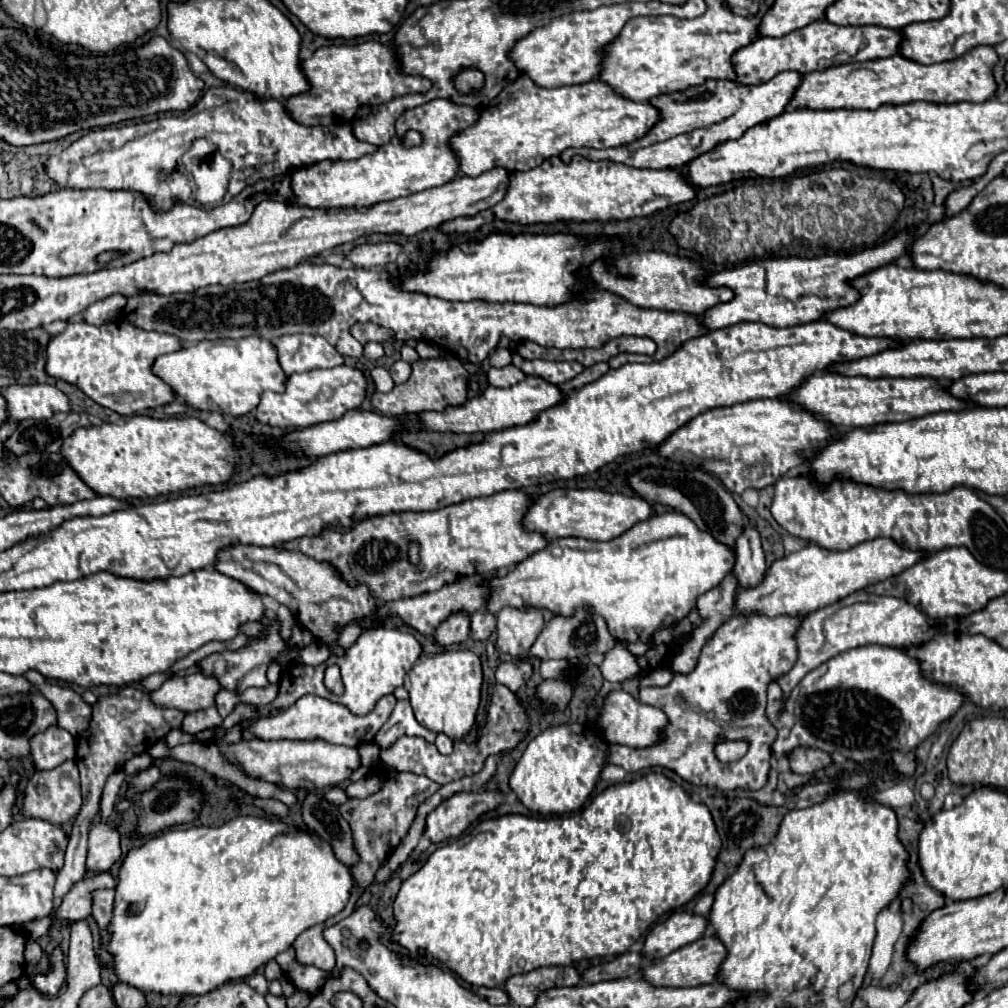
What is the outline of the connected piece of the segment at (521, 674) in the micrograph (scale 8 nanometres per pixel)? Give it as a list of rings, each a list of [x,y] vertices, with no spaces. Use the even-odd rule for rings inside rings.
[[[502,663],[496,669],[496,681],[506,685],[510,691],[518,691],[526,679],[532,675],[532,667],[528,663]]]

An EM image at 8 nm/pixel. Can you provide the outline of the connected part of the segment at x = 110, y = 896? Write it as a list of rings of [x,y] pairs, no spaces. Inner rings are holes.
[[[100,889],[92,893],[92,915],[98,921],[102,931],[108,931],[114,911],[114,891],[112,889]]]

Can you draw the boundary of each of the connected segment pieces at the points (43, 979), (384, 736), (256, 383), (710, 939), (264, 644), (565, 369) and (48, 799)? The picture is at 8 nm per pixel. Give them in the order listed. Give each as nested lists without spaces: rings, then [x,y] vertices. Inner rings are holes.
[[[56,949],[54,955],[52,955],[52,959],[54,959],[54,971],[52,973],[46,973],[46,975],[36,973],[34,977],[22,977],[22,979],[16,981],[18,987],[22,989],[24,985],[30,983],[32,987],[36,987],[36,991],[42,989],[42,993],[48,993],[50,997],[56,997],[58,991],[60,991],[60,987],[62,987],[62,983],[64,983],[64,977],[66,977],[66,971],[62,967],[62,957],[64,957],[62,951]]]
[[[398,701],[390,719],[384,723],[384,727],[378,731],[374,743],[378,747],[390,747],[398,737],[402,735],[420,735],[424,739],[428,739],[430,743],[434,743],[436,733],[428,731],[426,727],[422,727],[410,707],[410,701]]]
[[[262,337],[200,341],[176,353],[162,355],[154,363],[154,371],[176,391],[176,397],[186,399],[190,407],[234,417],[256,409],[264,391],[286,391],[288,381],[288,375],[278,363],[276,345]]]
[[[706,929],[704,937],[680,947],[678,951],[670,953],[668,957],[662,959],[654,959],[652,963],[648,963],[642,969],[642,975],[646,981],[650,981],[656,987],[696,987],[696,985],[706,985],[706,983],[714,983],[718,979],[718,971],[720,965],[724,963],[728,951],[724,947],[724,943],[718,939],[718,935],[714,933],[714,929]]]
[[[276,623],[274,627],[270,627],[270,629],[264,629],[264,633],[266,633],[264,639],[254,639],[248,647],[244,647],[244,649],[240,649],[240,651],[234,651],[234,653],[232,653],[232,651],[214,653],[214,655],[206,657],[206,659],[200,663],[202,671],[204,671],[206,675],[214,675],[214,665],[216,665],[216,661],[222,659],[222,661],[226,663],[226,673],[224,673],[222,679],[220,679],[220,683],[222,683],[224,689],[228,689],[228,691],[244,691],[244,689],[248,689],[248,687],[268,687],[270,683],[268,683],[268,677],[266,677],[266,669],[268,669],[270,661],[276,659],[276,655],[282,651],[282,647],[304,647],[306,643],[312,643],[312,641],[314,641],[312,635],[308,635],[308,631],[300,629],[298,625],[294,627],[294,635],[292,635],[292,639],[290,639],[288,643],[284,643],[284,641],[280,639],[278,623]]]
[[[516,353],[512,357],[512,365],[518,367],[524,375],[542,377],[554,385],[566,383],[584,371],[584,365],[580,365],[578,361],[544,361],[544,359],[526,361],[526,359],[520,359],[520,355]]]
[[[68,761],[50,771],[36,771],[22,791],[22,811],[26,817],[38,817],[56,825],[72,821],[82,807],[80,795],[80,775],[77,763]]]

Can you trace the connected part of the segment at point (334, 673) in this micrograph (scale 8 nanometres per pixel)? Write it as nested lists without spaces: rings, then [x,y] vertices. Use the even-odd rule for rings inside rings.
[[[328,667],[328,669],[326,669],[324,683],[326,683],[326,687],[328,687],[334,695],[342,695],[342,693],[344,693],[344,683],[342,683],[342,679],[340,679],[340,671],[338,671],[338,669]]]

